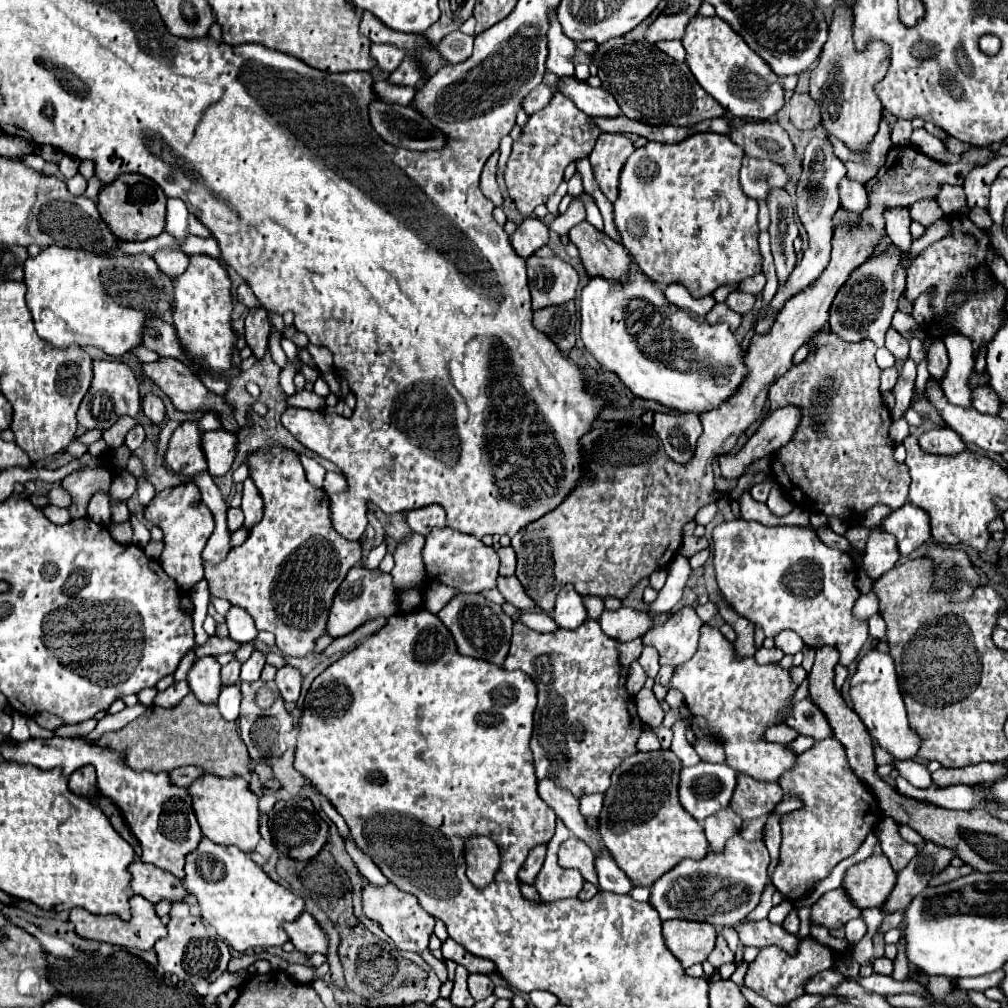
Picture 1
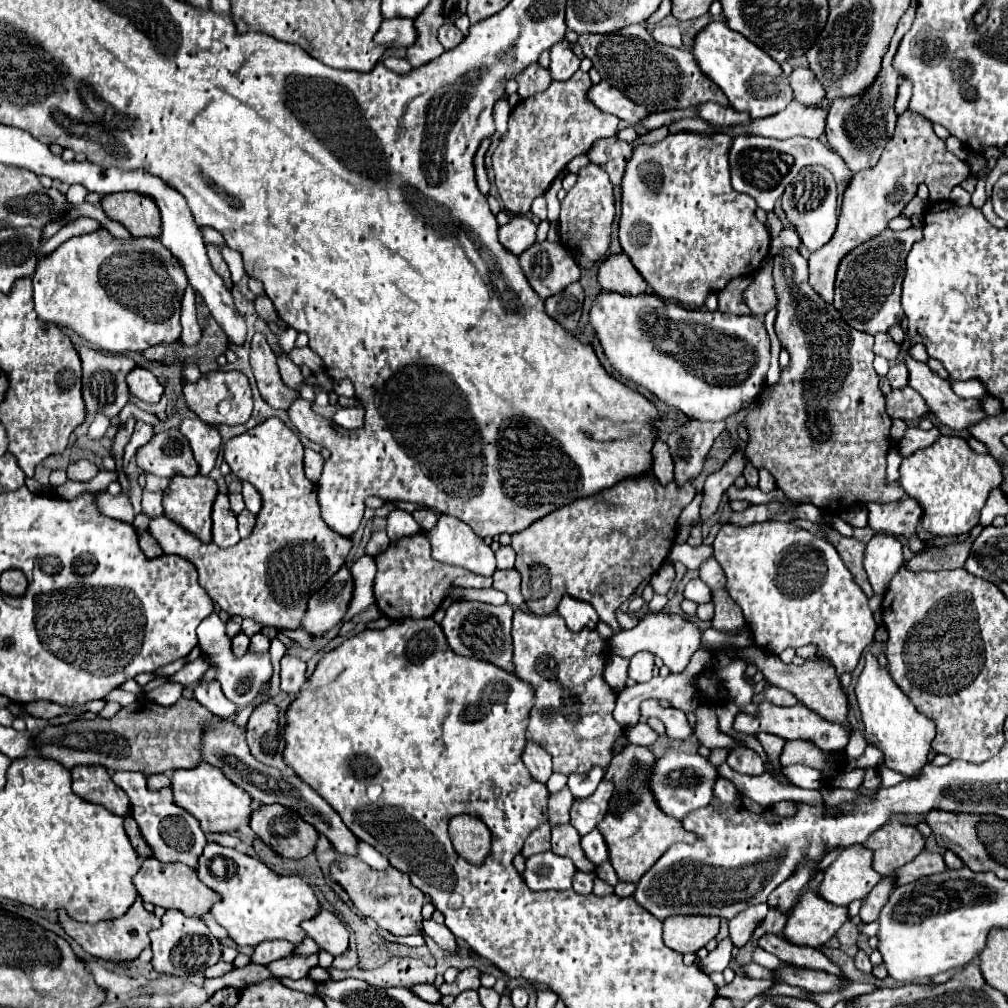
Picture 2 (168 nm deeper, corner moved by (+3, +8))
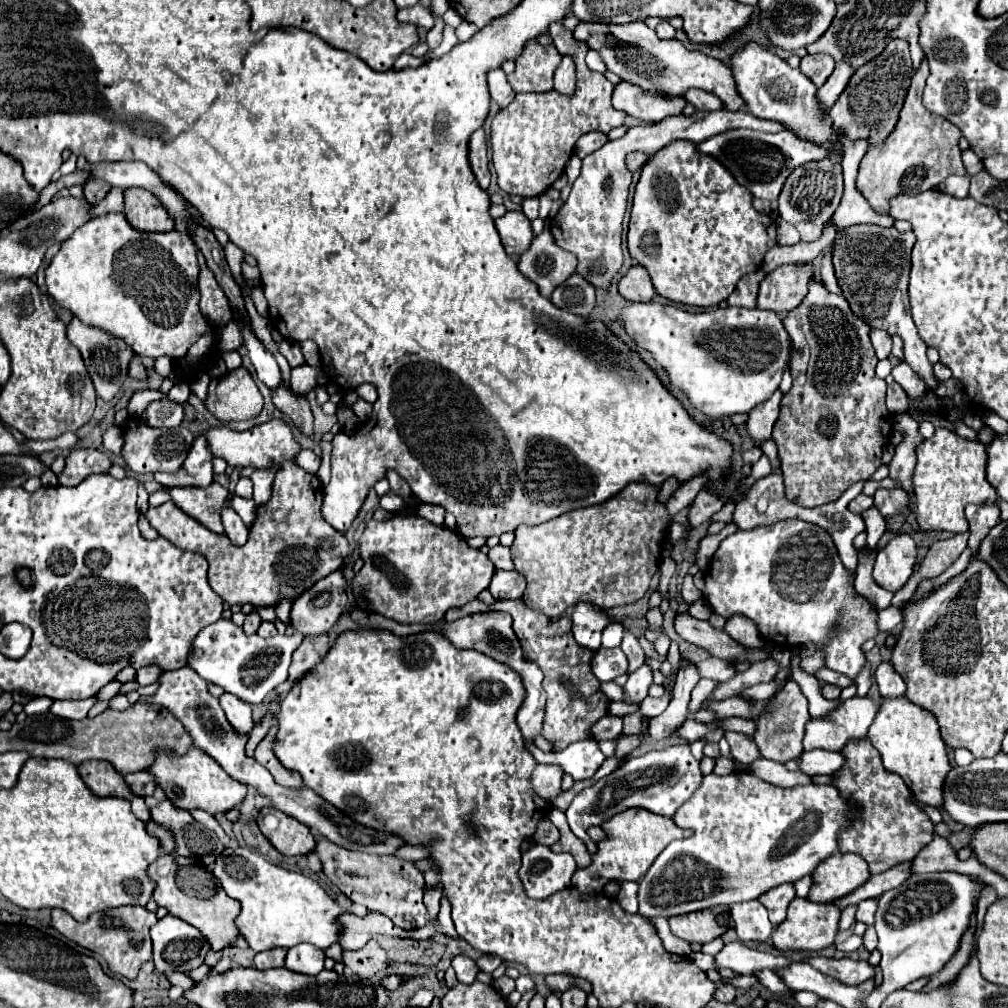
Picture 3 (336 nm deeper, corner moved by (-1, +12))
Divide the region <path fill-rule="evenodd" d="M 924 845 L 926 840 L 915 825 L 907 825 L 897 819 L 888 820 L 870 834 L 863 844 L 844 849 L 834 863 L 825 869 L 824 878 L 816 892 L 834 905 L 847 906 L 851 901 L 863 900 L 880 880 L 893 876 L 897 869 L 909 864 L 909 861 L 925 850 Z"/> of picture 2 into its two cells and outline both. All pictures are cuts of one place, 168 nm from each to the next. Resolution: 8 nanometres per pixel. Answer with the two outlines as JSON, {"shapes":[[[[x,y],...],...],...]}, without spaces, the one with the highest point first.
{"shapes":[[[[888,820],[880,829],[864,841],[863,847],[872,852],[872,869],[882,877],[891,877],[902,865],[909,861],[924,849],[925,838],[915,825]]],[[[863,844],[847,847],[825,869],[816,892],[834,905],[847,906],[851,901],[863,900],[883,879],[872,869],[872,856]]]]}

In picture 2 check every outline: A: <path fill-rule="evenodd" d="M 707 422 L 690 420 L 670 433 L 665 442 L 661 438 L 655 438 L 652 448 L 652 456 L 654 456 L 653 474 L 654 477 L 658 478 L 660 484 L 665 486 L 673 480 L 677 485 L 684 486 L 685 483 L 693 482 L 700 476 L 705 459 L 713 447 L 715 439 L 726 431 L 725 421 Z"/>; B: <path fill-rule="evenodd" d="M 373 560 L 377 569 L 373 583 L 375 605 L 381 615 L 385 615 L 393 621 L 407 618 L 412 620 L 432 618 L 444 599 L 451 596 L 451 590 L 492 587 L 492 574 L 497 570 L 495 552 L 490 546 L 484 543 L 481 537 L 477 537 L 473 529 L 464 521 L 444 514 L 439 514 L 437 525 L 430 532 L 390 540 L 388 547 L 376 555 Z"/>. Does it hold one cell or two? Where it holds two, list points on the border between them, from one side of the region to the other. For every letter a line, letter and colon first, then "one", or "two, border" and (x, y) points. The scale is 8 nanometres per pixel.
A: two, border (666, 442), (672, 461), (674, 479)
B: two, border (425, 532), (430, 544), (430, 553), (436, 560), (491, 577)

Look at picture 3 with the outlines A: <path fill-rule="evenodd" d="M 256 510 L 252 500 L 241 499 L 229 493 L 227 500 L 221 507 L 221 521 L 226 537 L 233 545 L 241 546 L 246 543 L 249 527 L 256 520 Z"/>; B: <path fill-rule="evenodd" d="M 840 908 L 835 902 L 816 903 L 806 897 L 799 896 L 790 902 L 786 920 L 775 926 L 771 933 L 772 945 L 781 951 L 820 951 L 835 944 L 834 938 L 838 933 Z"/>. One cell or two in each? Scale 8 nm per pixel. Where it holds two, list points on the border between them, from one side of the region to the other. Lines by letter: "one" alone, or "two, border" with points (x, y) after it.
A: two, border (233, 496), (232, 508), (248, 528)
B: one

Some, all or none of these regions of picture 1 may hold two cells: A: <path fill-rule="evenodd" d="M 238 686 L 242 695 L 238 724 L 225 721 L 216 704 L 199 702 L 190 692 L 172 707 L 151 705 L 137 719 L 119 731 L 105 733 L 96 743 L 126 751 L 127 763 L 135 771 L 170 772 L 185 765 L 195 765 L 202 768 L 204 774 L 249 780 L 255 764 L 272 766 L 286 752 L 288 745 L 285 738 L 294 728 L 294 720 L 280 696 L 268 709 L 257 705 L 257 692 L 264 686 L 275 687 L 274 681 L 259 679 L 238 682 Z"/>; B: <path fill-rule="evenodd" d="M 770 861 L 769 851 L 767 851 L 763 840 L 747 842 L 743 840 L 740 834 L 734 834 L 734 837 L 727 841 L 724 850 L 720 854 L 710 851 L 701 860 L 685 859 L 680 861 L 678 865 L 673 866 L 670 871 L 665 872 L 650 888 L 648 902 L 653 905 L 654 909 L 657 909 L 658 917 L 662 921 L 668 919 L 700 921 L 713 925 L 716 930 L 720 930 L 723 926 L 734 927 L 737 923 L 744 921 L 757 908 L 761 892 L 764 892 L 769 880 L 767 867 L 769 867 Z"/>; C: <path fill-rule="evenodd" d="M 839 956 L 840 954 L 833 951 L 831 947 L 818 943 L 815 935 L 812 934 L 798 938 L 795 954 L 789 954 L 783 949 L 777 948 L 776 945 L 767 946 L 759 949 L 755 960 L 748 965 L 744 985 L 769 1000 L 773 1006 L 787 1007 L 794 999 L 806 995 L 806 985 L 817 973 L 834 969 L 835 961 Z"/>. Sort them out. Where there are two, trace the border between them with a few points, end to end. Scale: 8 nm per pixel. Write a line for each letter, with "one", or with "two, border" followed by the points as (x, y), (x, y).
A: two, border (238, 724), (237, 731), (240, 739), (244, 743), (248, 755), (254, 764)
B: one
C: one

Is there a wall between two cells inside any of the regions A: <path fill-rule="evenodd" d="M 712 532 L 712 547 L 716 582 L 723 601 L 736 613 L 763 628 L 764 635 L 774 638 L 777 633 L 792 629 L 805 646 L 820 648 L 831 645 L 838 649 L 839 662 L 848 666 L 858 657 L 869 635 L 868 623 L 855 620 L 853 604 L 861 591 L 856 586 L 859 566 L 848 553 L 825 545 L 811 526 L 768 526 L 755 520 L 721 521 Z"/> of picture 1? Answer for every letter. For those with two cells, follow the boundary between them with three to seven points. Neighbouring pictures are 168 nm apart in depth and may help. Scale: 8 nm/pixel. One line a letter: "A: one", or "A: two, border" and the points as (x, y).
A: one

